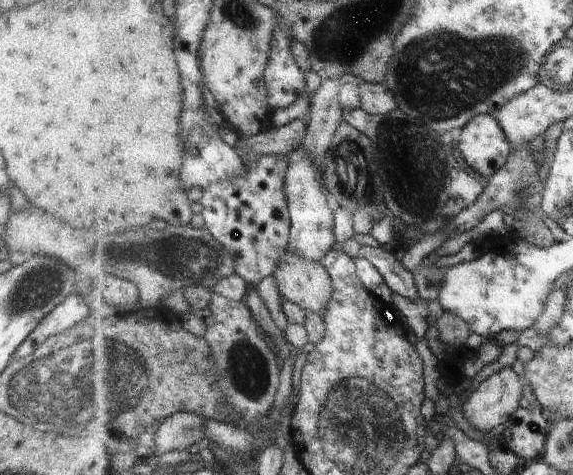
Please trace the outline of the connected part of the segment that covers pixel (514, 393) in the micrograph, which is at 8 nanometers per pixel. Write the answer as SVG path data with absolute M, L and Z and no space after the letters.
M511 367L502 369L481 382L464 405L464 413L472 428L493 431L506 424L521 407L521 399L529 388Z

